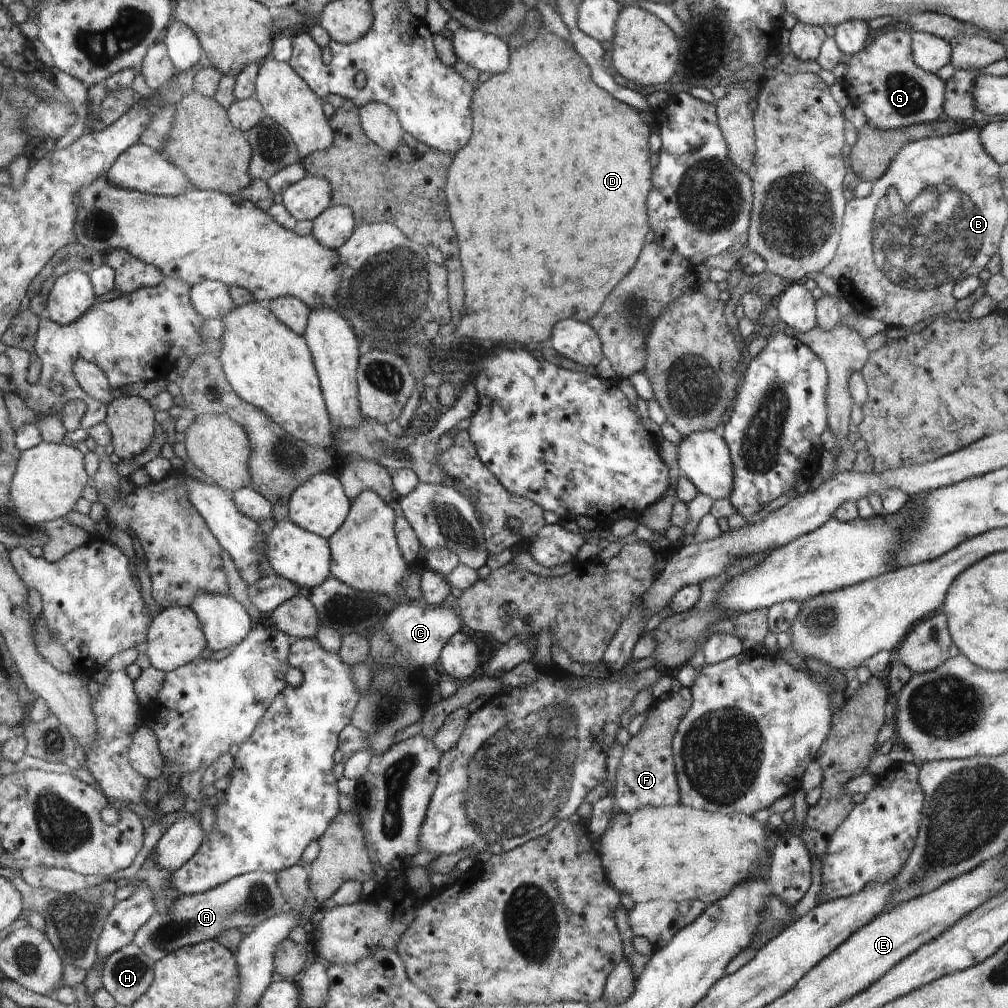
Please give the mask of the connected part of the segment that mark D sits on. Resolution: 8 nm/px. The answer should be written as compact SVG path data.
M542 27L537 38L532 42L525 43L518 50L512 50L511 60L512 70L490 76L483 84L477 83L476 102L472 102L471 107L471 114L476 114L476 134L472 134L472 142L468 142L464 150L456 153L455 163L451 167L451 173L448 174L447 185L451 219L454 220L456 234L460 234L460 254L464 254L464 288L468 290L468 306L464 306L458 334L498 342L502 346L507 346L510 342L543 343L551 339L552 326L558 320L580 318L580 322L588 323L588 320L596 315L604 298L632 270L632 266L636 264L636 260L639 260L639 255L644 249L644 240L650 225L650 220L646 218L646 196L652 186L650 184L652 166L648 162L650 158L648 126L642 122L640 114L634 108L614 100L608 92L604 92L592 82L588 64L580 58L579 52L568 41Z

